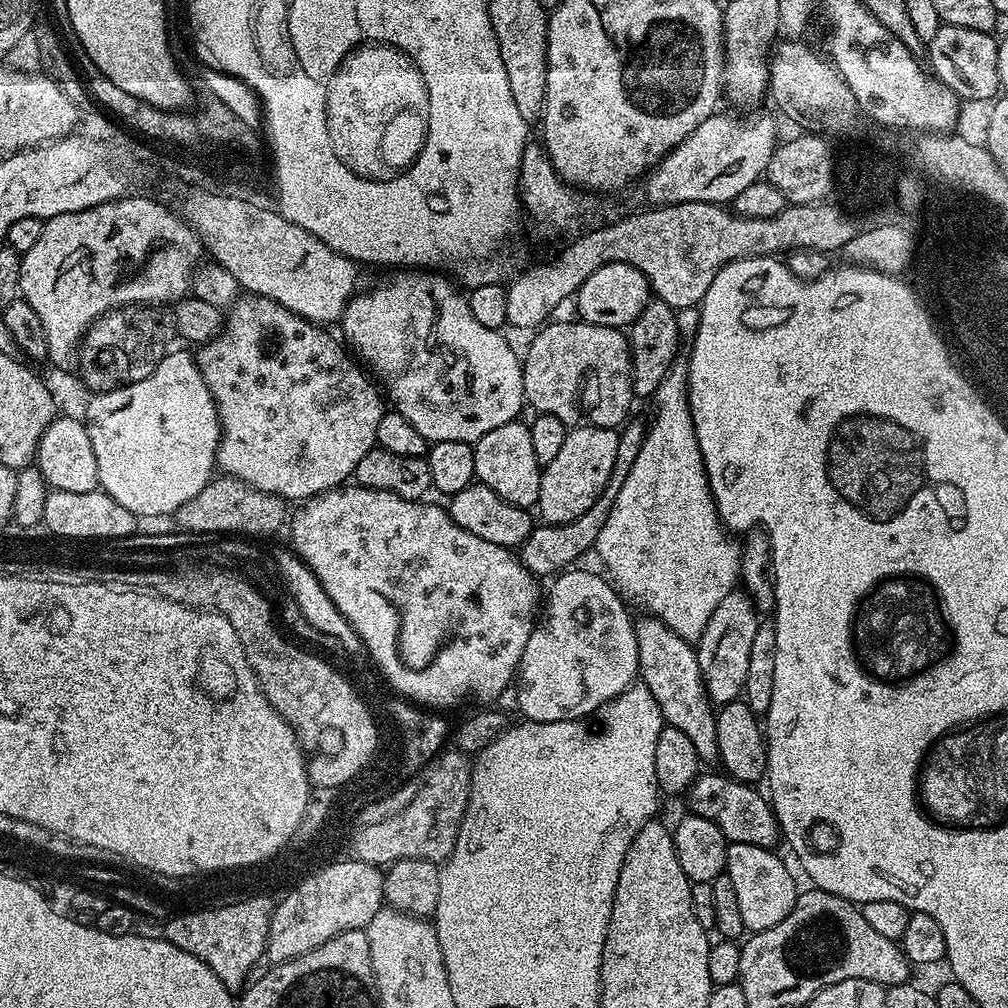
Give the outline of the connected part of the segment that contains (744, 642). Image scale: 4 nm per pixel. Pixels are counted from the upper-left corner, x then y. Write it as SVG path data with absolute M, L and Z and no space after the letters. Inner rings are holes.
M733 590L730 594L726 594L726 598L722 598L722 602L718 602L714 614L710 614L710 622L706 624L706 630L700 635L695 649L698 666L702 670L704 689L708 691L708 698L713 705L723 706L732 700L741 699L746 682L746 670L750 663L750 646L754 642L754 634L761 622L761 617L755 606L752 605L752 600L748 597L748 593L743 590Z

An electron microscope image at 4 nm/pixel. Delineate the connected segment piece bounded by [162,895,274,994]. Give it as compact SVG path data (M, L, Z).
M265 895L261 900L252 900L250 904L225 908L220 912L200 914L197 911L184 910L163 921L162 936L174 946L178 946L178 950L186 950L186 954L194 954L198 962L210 966L210 970L218 974L229 992L236 994L249 983L253 975L252 967L258 962L261 963L273 907L273 901Z

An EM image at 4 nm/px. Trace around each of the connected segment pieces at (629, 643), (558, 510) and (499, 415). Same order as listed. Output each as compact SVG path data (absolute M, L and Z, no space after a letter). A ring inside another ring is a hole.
M572 568L559 573L553 579L553 586L544 602L546 610L541 613L537 619L536 627L533 627L530 638L527 639L526 650L523 651L523 656L520 659L520 667L518 669L518 692L516 698L518 700L518 708L525 715L523 716L531 723L541 724L542 722L556 722L556 721L572 721L585 719L586 717L596 712L602 705L608 704L613 698L620 696L628 688L635 683L639 675L639 662L637 656L637 636L636 627L633 617L626 607L627 603L620 596L619 591L601 574L598 575L594 572L586 570L578 570L579 568Z
M593 424L569 427L566 442L554 457L554 462L543 465L540 473L540 489L538 490L538 516L546 524L572 524L579 516L586 514L594 502L602 494L602 490L609 481L614 467L614 458L617 457L620 433L615 428L599 428Z
M396 276L393 280L388 280L385 284L380 284L377 288L370 289L369 292L364 292L364 290L357 291L356 295L353 296L350 303L346 306L342 317L343 324L345 336L343 336L343 339L350 345L351 351L367 365L370 372L370 367L372 367L373 373L371 372L371 375L378 381L383 395L387 397L390 404L390 399L392 399L391 407L395 411L400 412L402 418L406 418L410 422L410 426L414 426L414 430L418 430L418 434L422 434L430 442L441 440L442 442L466 442L467 444L472 444L477 440L481 440L486 434L490 434L490 430L498 430L498 426L517 419L521 415L519 412L526 408L524 369L518 352L516 356L515 350L504 341L503 335L505 333L503 331L490 326L482 326L482 322L478 322L474 318L474 314L470 314L470 306L467 299L463 295L459 296L456 293L454 285L447 284L446 281L439 280L436 276Z

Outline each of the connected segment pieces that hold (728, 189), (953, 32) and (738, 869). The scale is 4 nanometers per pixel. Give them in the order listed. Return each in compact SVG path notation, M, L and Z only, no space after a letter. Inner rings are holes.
M752 112L749 116L720 115L706 118L698 130L691 132L673 152L666 153L643 177L644 196L649 205L706 202L724 206L767 173L772 153L778 147L775 122L764 112Z
M941 24L938 34L934 34L934 38L927 41L926 52L927 48L929 60L927 63L930 65L931 75L947 86L955 96L959 96L961 101L995 97L1001 91L998 74L999 46L997 37L992 32L970 30L966 26Z
M729 843L726 875L730 882L734 882L734 894L738 894L738 910L742 910L742 922L749 933L778 926L778 922L782 922L782 918L786 918L786 914L790 914L796 905L796 880L776 854L771 848Z

